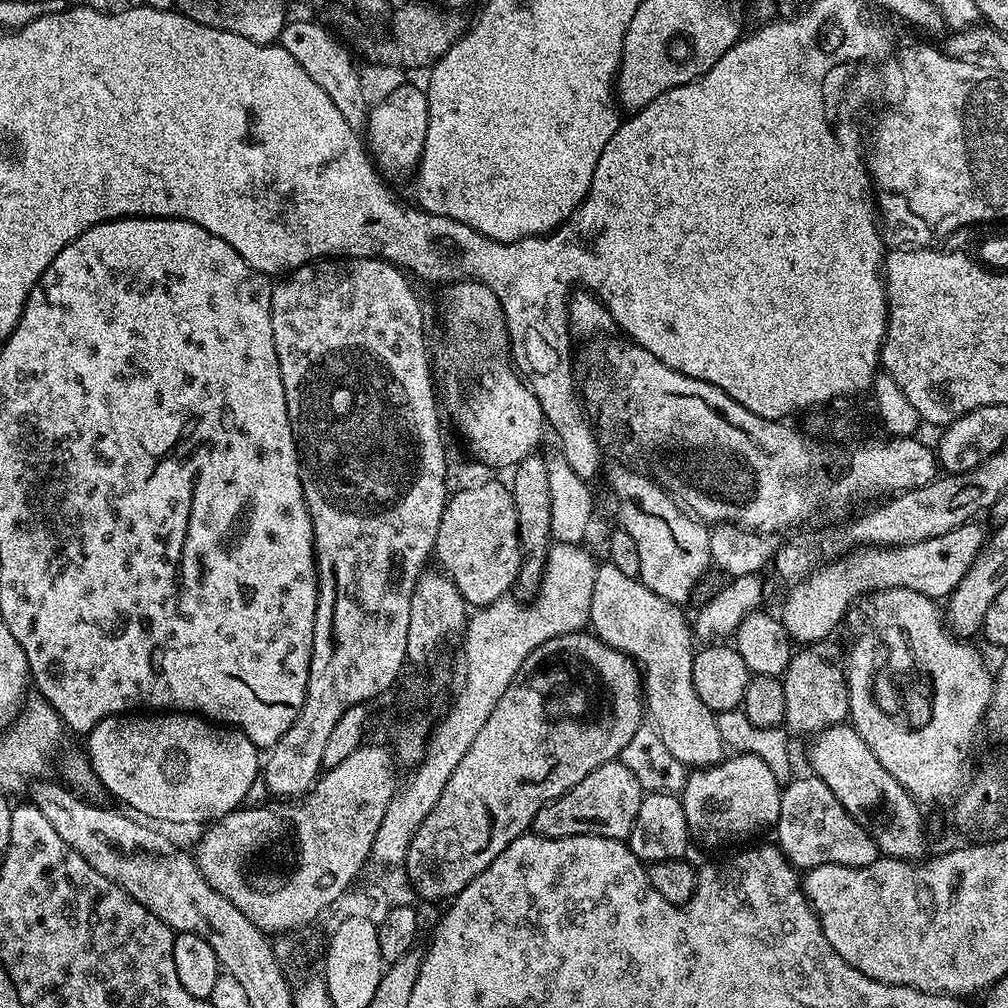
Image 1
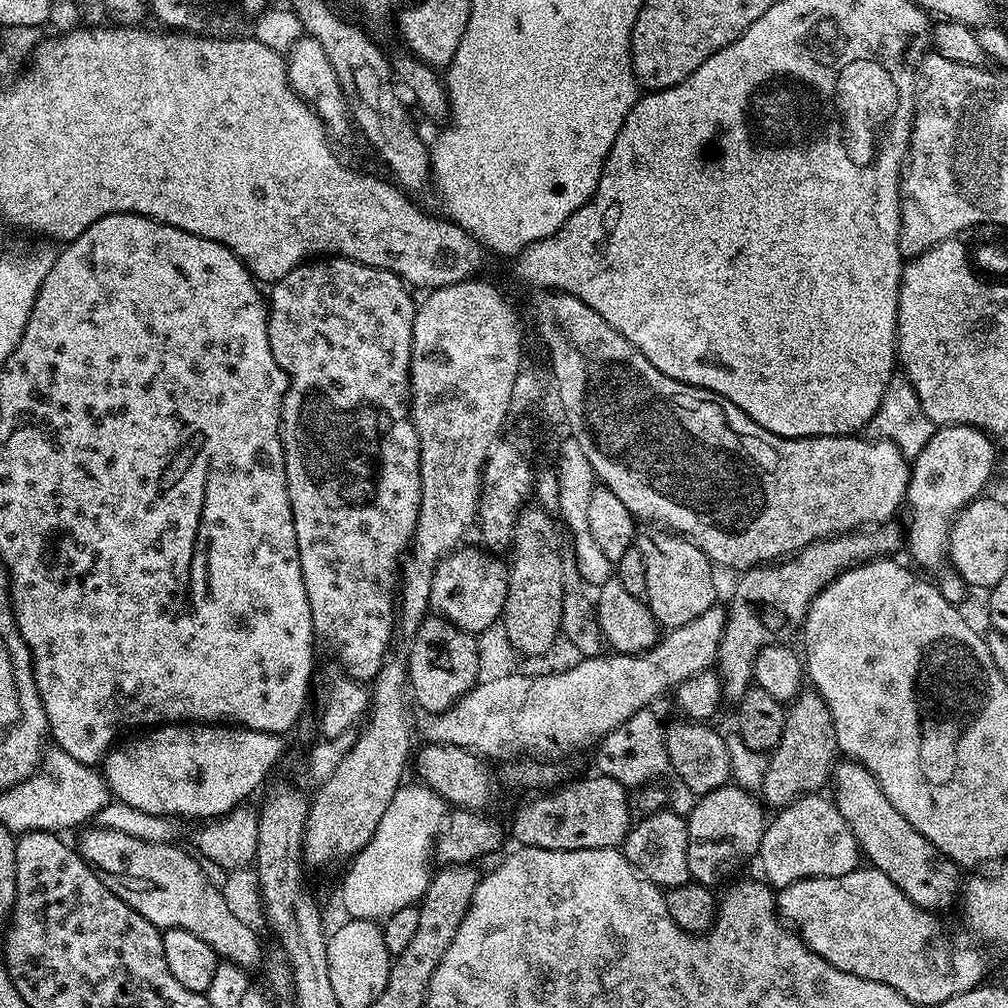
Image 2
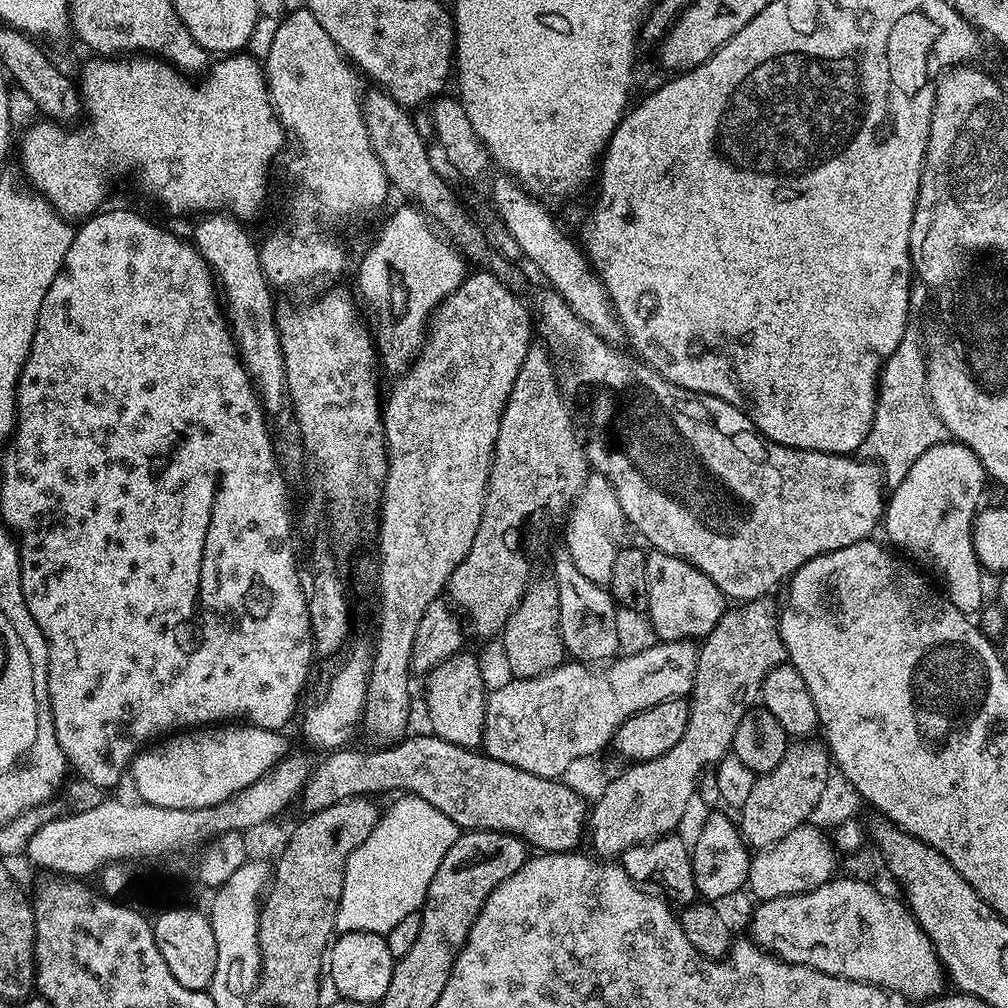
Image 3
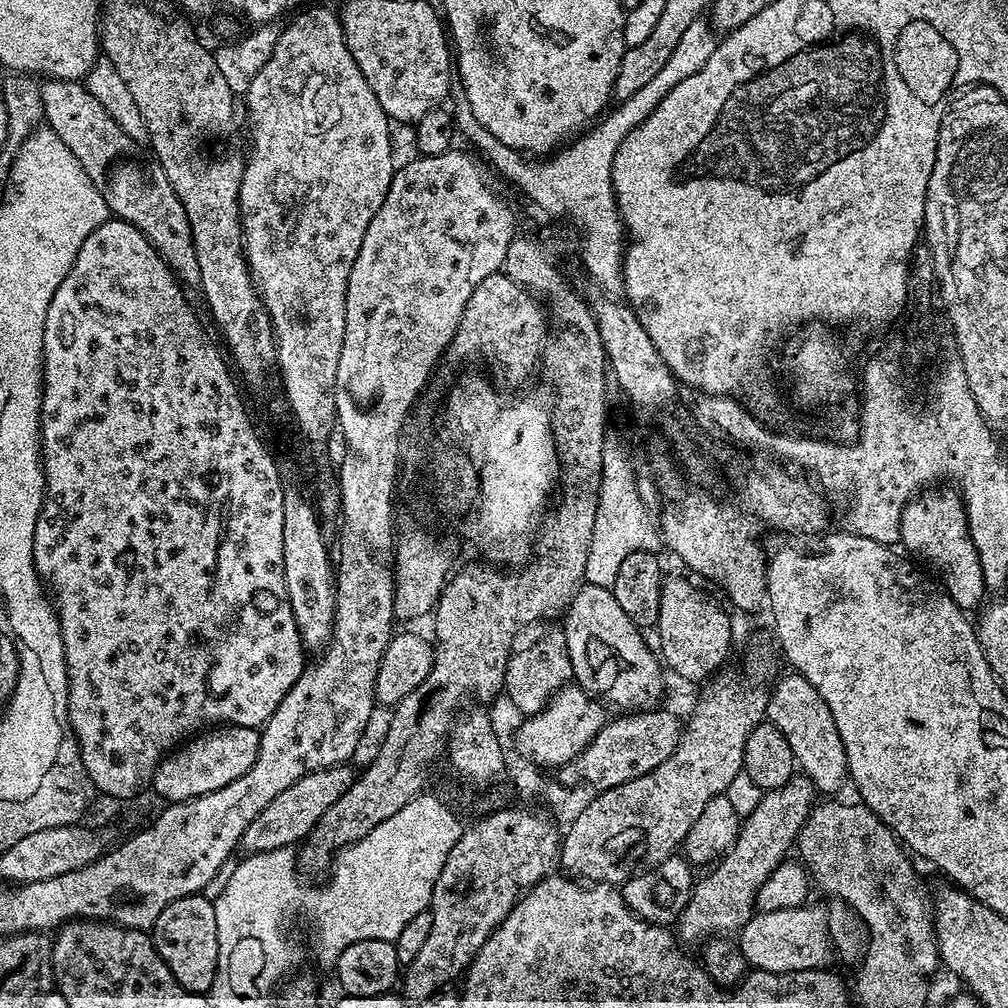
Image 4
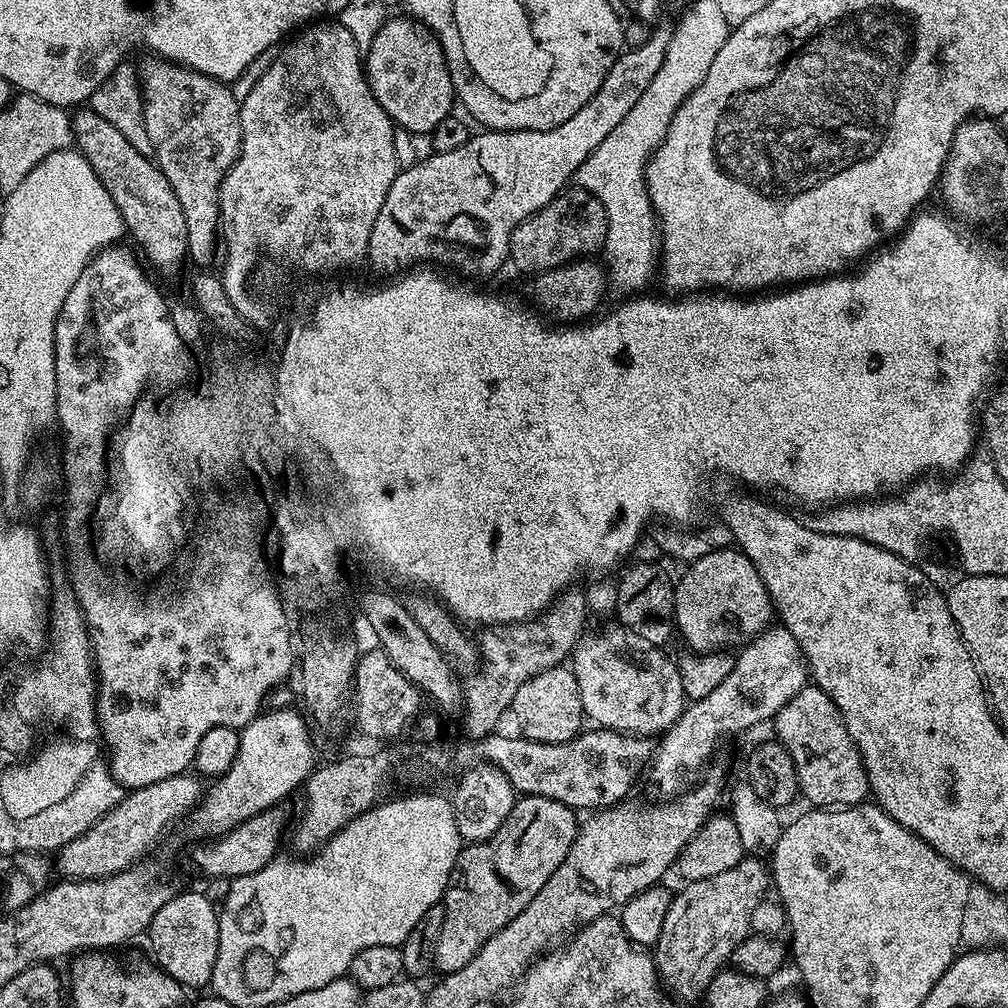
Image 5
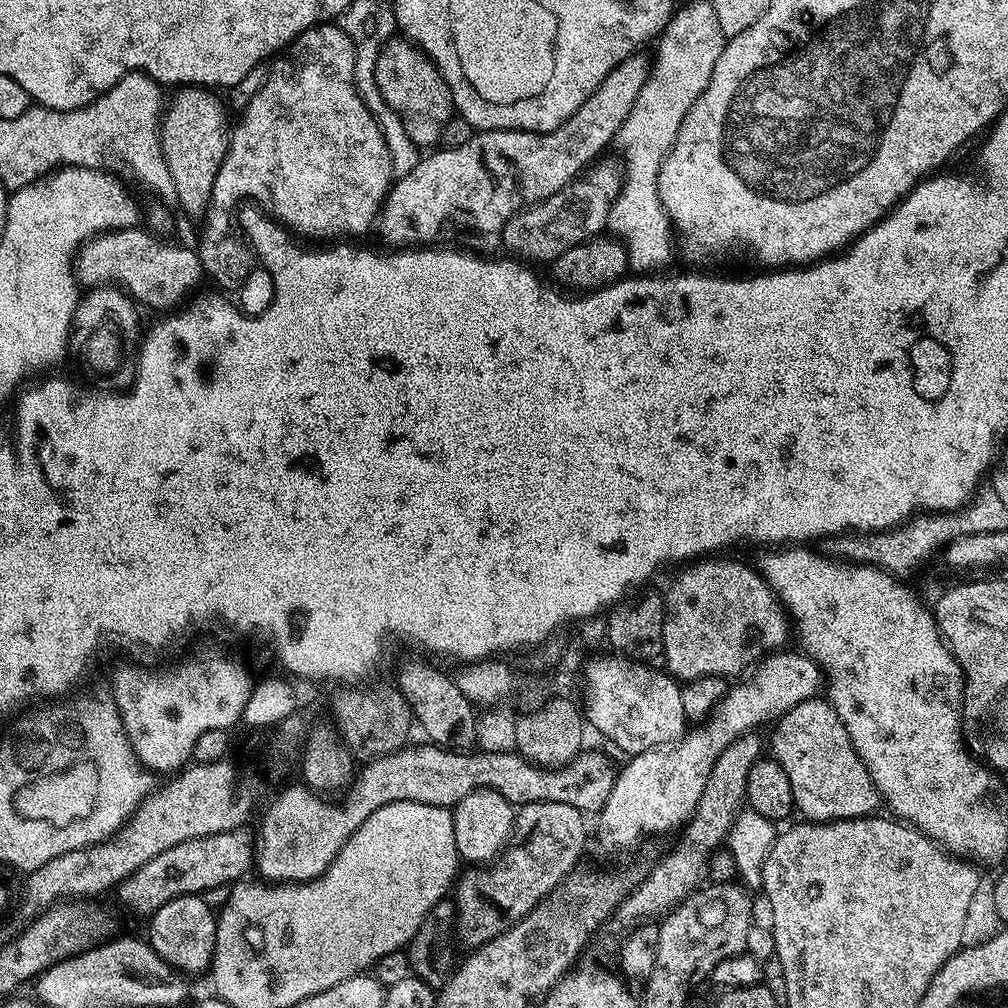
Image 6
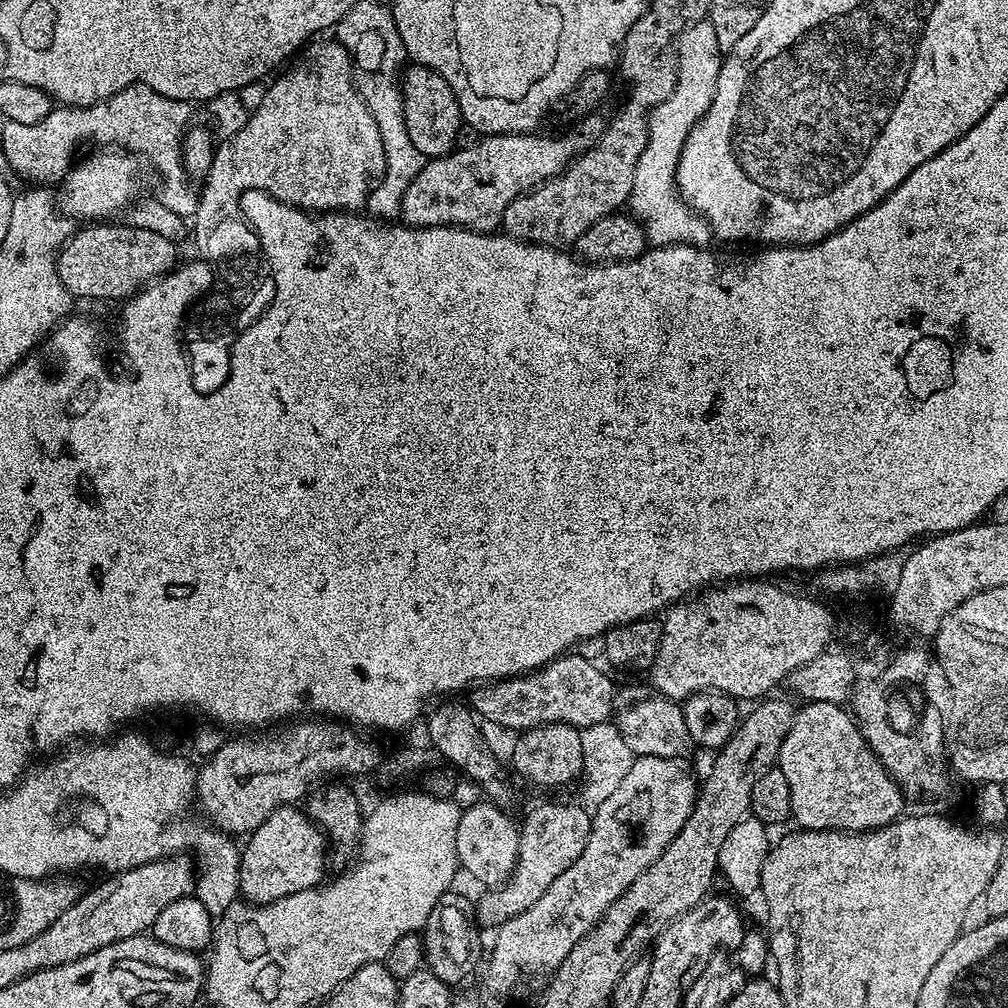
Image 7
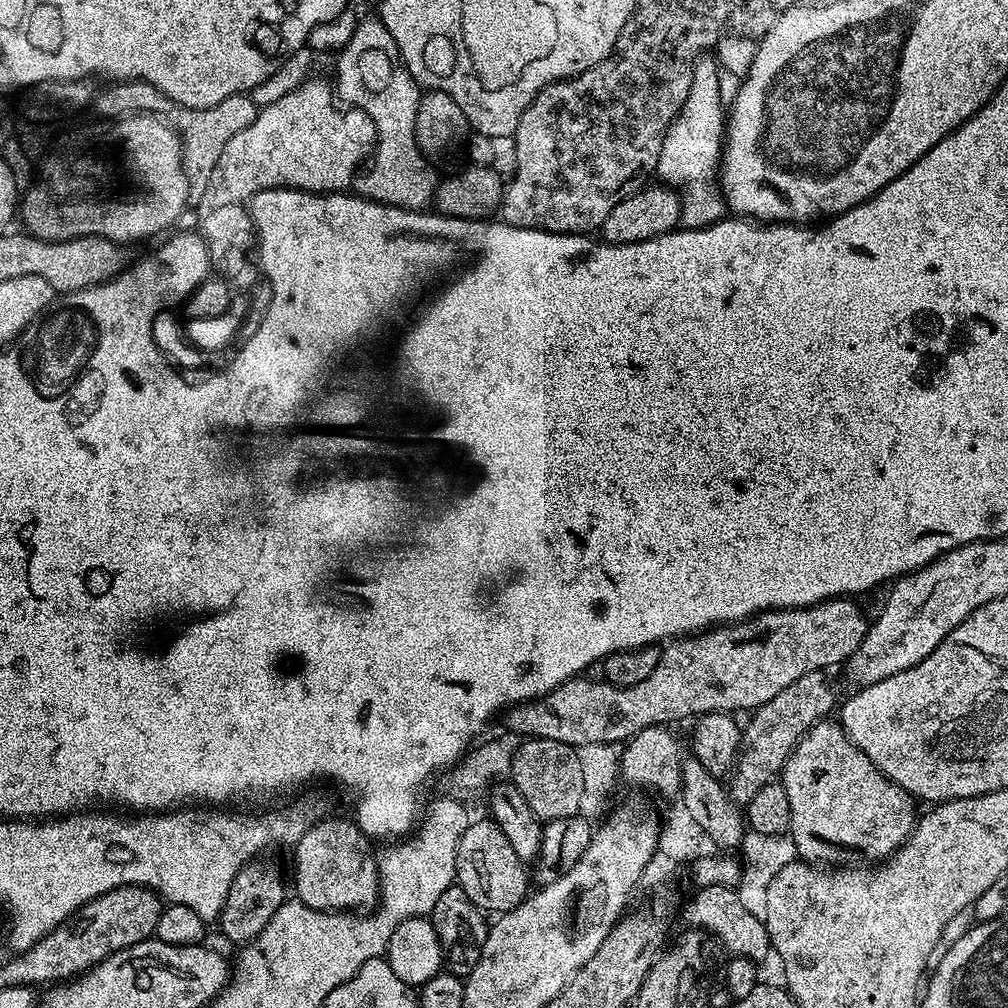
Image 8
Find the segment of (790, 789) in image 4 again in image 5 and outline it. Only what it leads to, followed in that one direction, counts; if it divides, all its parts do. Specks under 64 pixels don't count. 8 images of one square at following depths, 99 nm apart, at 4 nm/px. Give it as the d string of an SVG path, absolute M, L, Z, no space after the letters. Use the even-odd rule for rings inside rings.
M745 858L733 869L713 877L704 877L700 881L687 882L683 887L680 893L677 891L672 897L670 910L666 910L666 922L662 922L662 934L654 946L656 972L660 975L663 987L677 1001L692 1000L699 992L701 995L716 973L731 961L734 949L748 939L752 926L750 914L754 914L754 906L765 899L767 892L764 891L770 888L770 868L765 861L763 864L760 860Z

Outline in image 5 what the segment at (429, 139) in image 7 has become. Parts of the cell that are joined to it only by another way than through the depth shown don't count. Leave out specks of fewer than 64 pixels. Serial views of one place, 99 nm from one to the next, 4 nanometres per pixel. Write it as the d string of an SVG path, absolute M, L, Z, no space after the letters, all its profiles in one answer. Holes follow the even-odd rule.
M404 14L395 16L384 21L378 34L374 34L374 42L370 42L370 46L366 50L368 85L374 98L382 106L382 110L386 110L393 125L405 128L407 132L413 134L419 134L419 132L430 134L438 126L438 122L452 115L454 93L448 63L442 46L436 41L436 35L426 25Z

